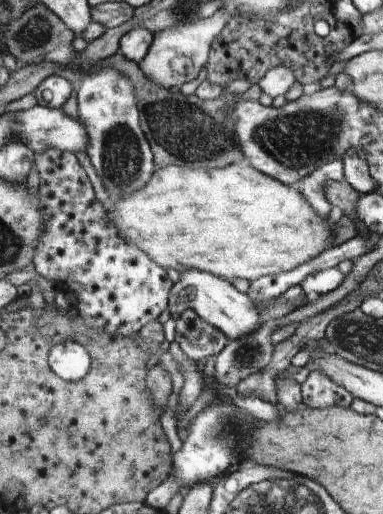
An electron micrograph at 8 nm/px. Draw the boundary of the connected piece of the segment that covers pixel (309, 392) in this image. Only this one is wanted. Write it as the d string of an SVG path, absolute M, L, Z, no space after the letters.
M312 370L300 384L301 403L308 408L322 409L336 406L348 409L354 398L342 386L332 382L320 370Z

